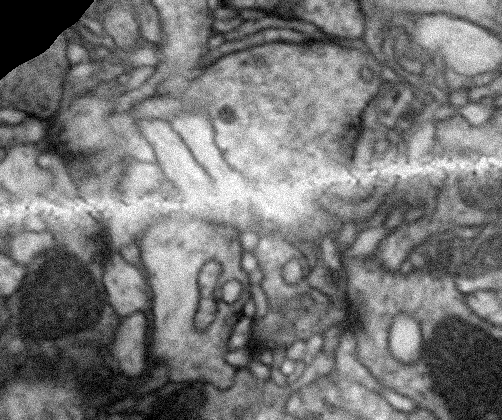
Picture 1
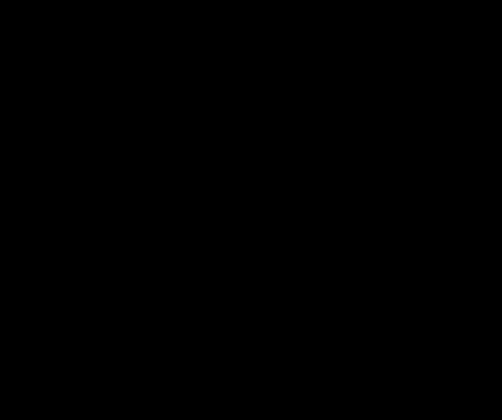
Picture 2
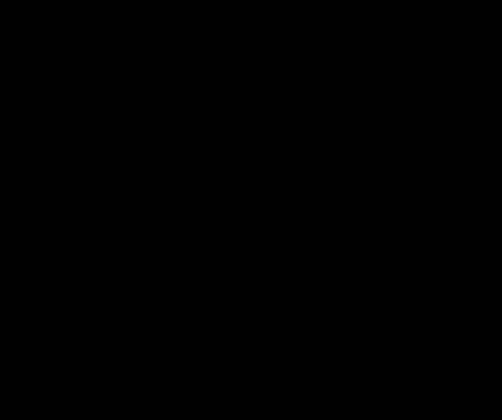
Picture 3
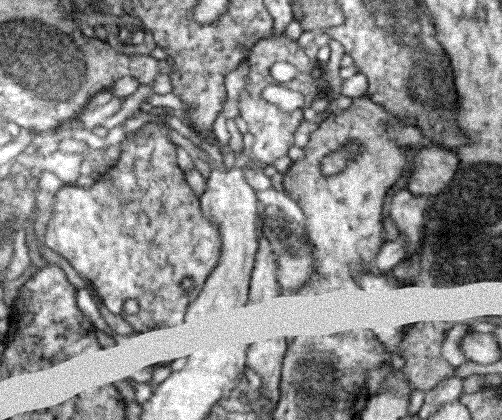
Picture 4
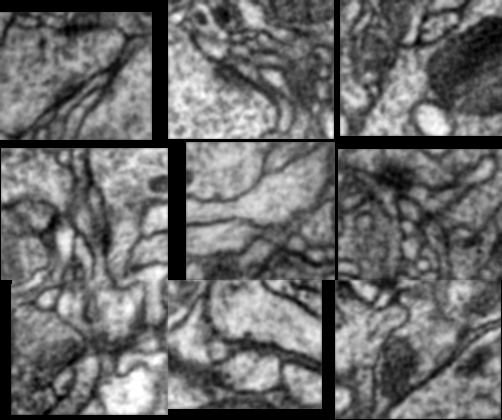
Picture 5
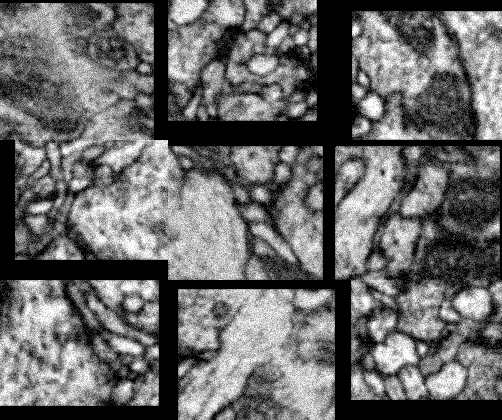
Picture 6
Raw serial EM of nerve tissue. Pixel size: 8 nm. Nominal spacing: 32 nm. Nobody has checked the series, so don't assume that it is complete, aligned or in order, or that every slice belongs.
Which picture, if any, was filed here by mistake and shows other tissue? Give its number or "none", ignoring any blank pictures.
none

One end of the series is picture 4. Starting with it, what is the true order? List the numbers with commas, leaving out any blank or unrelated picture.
4, 6, 1, 5

